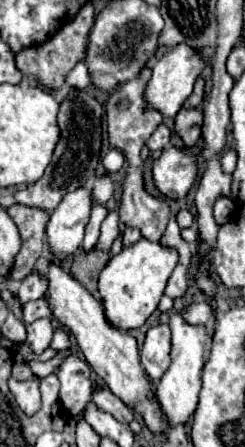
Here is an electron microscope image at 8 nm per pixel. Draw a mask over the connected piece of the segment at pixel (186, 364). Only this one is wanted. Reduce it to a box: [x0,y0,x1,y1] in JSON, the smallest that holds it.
[156,306,210,426]

